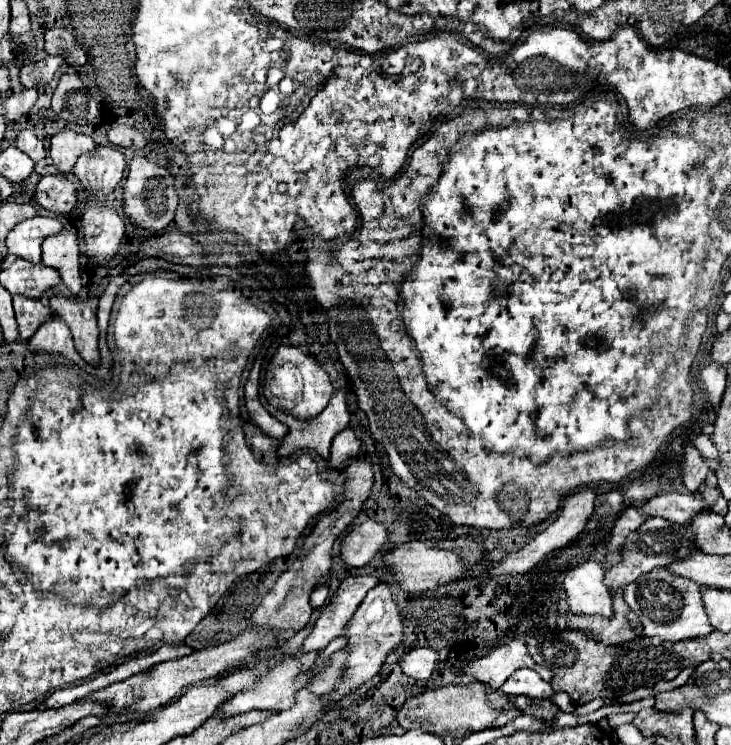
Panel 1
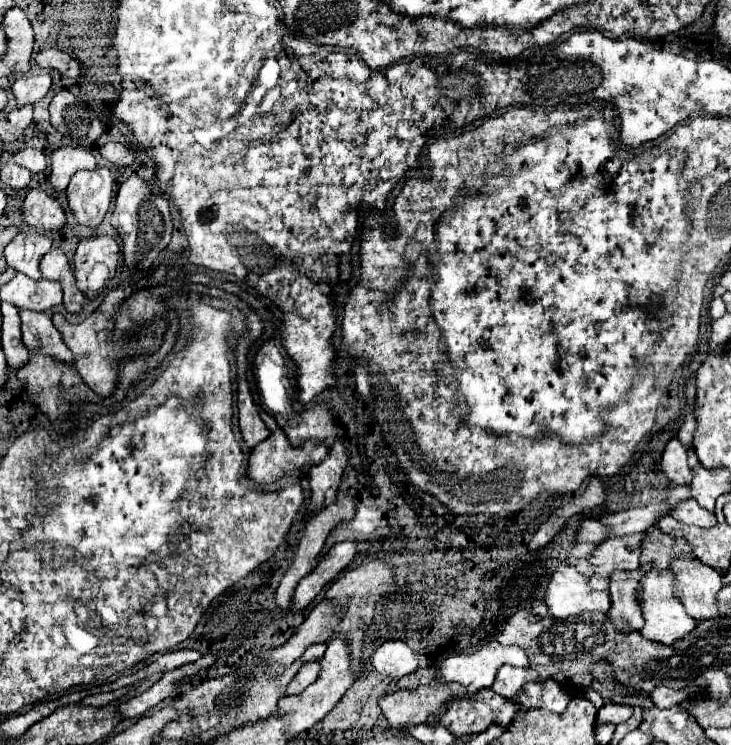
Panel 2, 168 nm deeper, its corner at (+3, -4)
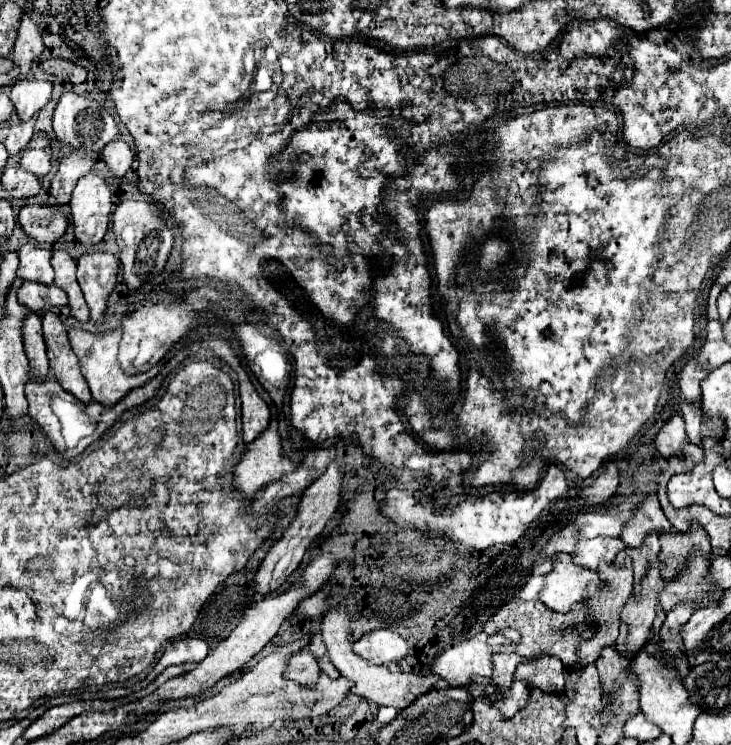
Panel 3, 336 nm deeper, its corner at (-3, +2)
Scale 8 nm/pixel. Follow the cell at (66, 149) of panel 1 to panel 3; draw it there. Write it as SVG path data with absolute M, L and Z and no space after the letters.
M75 150L61 160L59 170L57 170L57 174L53 176L51 188L49 188L49 192L51 192L51 196L55 196L57 204L67 204L67 202L69 202L71 192L73 192L77 180L79 180L83 174L87 174L87 172L93 168L93 164L95 164L93 160L77 154Z

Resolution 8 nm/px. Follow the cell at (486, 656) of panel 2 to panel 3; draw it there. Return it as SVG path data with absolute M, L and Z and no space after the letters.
M481 632L475 638L445 650L431 666L431 670L447 680L451 686L467 686L473 678L491 676L493 648L487 644L487 634Z

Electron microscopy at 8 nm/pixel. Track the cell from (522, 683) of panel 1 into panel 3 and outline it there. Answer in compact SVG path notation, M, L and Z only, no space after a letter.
M515 652L511 654L493 654L493 680L495 680L495 688L489 694L491 704L495 700L501 700L503 694L509 690L511 686L511 676L515 672L515 668L519 664L525 664L527 660Z

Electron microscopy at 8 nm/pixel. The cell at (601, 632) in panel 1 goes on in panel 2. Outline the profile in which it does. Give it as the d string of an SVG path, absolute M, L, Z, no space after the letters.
M641 566L639 570L617 570L609 578L609 591L611 608L608 614L611 617L621 617L629 630L641 630L643 628L643 614L639 606L639 588L641 578L649 572L649 568Z

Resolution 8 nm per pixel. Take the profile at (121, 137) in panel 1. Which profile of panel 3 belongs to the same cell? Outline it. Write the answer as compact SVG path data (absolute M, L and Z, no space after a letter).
M113 140L113 142L109 142L109 144L103 148L101 156L105 158L107 166L111 168L111 172L113 172L115 176L123 176L123 174L131 168L131 164L135 162L135 154L133 154L131 146L125 144L123 140Z

